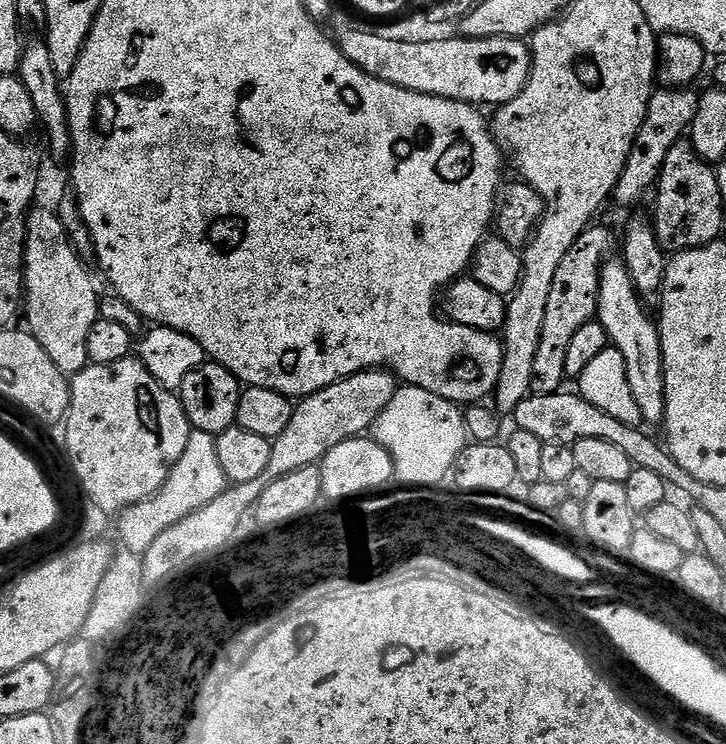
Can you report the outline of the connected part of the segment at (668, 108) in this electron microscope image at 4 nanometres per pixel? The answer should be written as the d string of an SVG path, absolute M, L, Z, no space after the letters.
M664 86L664 89L653 91L648 103L648 113L642 122L642 130L634 138L634 146L630 158L624 167L624 173L618 178L614 193L615 203L628 208L636 204L644 195L655 189L662 170L662 162L666 162L666 154L670 154L670 146L685 139L686 133L694 122L694 114L698 110L700 96L692 93L691 87Z

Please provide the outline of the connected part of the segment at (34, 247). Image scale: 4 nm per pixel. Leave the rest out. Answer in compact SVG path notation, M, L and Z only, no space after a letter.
M33 207L28 213L28 229L24 243L24 294L27 331L50 354L54 366L71 378L87 368L90 361L86 342L90 326L100 314L101 297L96 296L96 284L88 273L85 261L76 253L71 238L66 234L59 215L48 208Z

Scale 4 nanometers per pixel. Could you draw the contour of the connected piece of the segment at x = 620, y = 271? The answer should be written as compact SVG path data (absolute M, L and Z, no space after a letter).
M609 259L600 272L595 319L606 330L609 345L616 348L626 362L626 382L630 382L638 410L642 410L643 423L660 426L663 425L666 414L664 359L657 321L653 317L651 320L647 311L649 309L637 294L623 259Z

